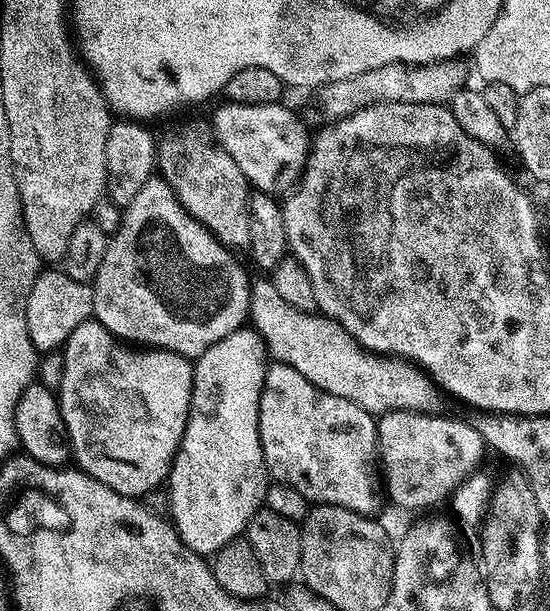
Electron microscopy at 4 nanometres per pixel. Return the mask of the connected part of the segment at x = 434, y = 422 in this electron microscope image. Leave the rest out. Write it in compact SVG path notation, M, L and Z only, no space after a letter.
M397 409L391 413L381 414L377 418L378 423L378 455L380 458L380 476L384 482L384 493L394 505L399 505L402 509L424 509L428 505L434 505L437 501L442 501L451 496L454 490L459 489L464 482L467 481L472 474L479 472L480 466L478 465L482 461L482 456L488 453L488 446L486 440L482 438L482 430L477 424L469 425L466 421L457 421L454 417L430 417L429 412L424 413L413 413L411 409Z

